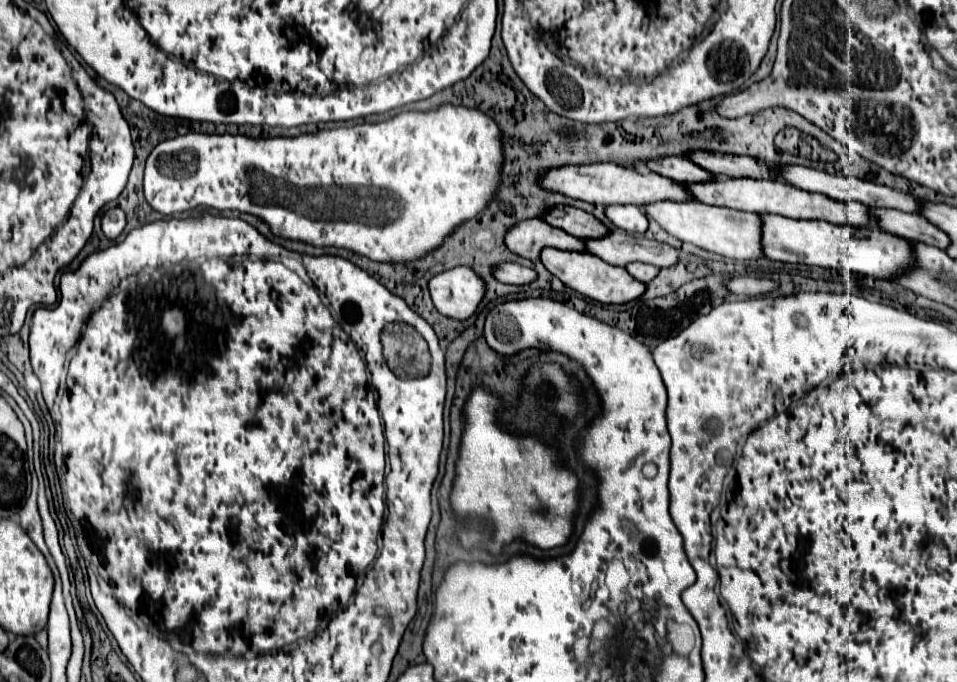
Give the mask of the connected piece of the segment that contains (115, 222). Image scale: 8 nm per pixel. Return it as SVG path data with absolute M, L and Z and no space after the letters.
M114 207L114 209L108 209L102 217L102 231L108 239L116 239L126 227L126 215L120 207Z

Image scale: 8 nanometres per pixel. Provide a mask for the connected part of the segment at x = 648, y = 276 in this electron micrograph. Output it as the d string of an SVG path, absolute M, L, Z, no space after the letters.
M628 263L626 265L626 271L634 277L634 279L638 279L638 281L642 281L642 283L650 283L656 275L658 275L658 267L654 267L654 265L648 265L648 263Z

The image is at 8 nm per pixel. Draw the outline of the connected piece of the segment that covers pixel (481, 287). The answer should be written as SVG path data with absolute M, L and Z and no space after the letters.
M454 267L430 281L434 307L450 319L470 319L486 295L484 279L470 267Z

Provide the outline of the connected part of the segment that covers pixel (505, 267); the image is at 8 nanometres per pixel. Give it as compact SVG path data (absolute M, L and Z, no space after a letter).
M502 263L494 267L494 275L502 283L512 283L512 285L528 285L536 281L538 273L530 267L522 267L518 263Z

